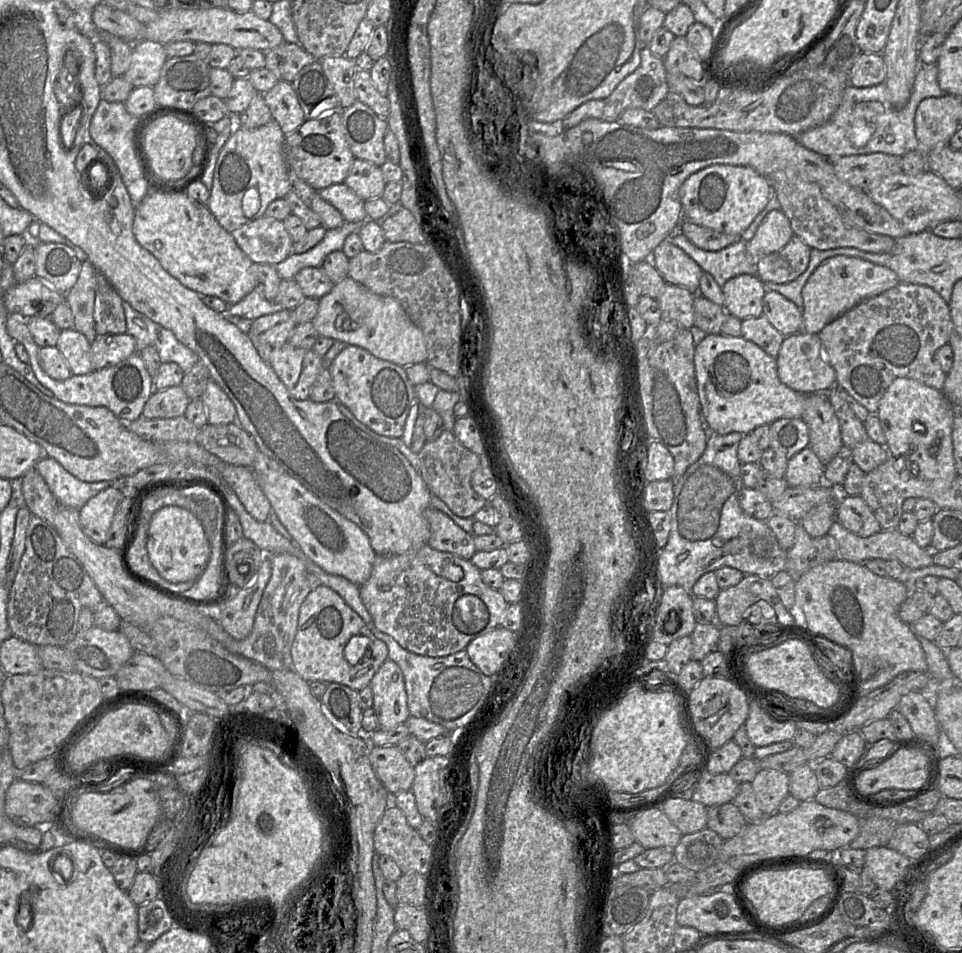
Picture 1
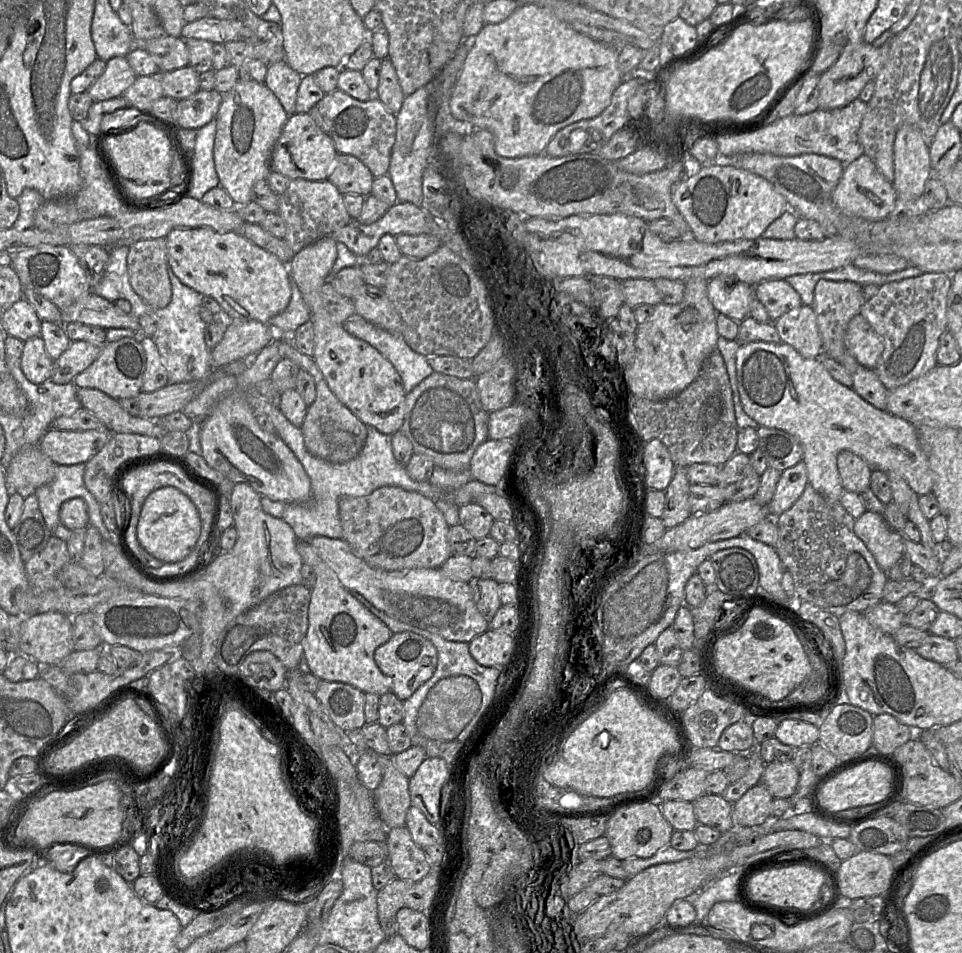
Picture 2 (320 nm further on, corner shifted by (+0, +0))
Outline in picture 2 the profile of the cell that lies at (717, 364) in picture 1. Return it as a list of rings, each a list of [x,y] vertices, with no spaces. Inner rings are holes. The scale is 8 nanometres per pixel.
[[[756,341],[740,344],[736,352],[736,377],[737,388],[740,395],[741,404],[745,413],[758,423],[759,426],[781,429],[797,437],[803,447],[803,461],[807,467],[808,483],[822,496],[831,501],[840,501],[845,491],[837,467],[837,455],[842,450],[849,450],[861,457],[873,470],[883,472],[895,472],[902,477],[911,489],[919,496],[932,493],[933,479],[932,472],[926,454],[921,449],[916,425],[898,416],[892,415],[887,410],[879,410],[860,397],[852,387],[846,387],[836,381],[823,365],[820,358],[805,358],[794,347],[787,343]]]

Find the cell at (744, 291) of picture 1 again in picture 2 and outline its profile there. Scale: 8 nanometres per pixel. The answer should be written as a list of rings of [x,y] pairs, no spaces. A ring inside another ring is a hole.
[[[785,279],[765,280],[754,287],[754,297],[765,307],[771,323],[802,305],[799,293]]]

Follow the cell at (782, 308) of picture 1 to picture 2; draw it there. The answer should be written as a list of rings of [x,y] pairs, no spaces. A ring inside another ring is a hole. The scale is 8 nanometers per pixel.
[[[802,304],[780,316],[774,326],[783,343],[794,347],[805,358],[820,358],[822,339],[812,306]]]

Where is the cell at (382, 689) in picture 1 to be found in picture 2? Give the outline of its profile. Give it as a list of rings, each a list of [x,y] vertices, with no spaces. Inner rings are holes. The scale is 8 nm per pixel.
[[[411,631],[393,634],[374,652],[374,660],[381,672],[391,678],[392,692],[401,700],[407,700],[422,684],[429,680],[437,666],[437,650],[424,637]]]

